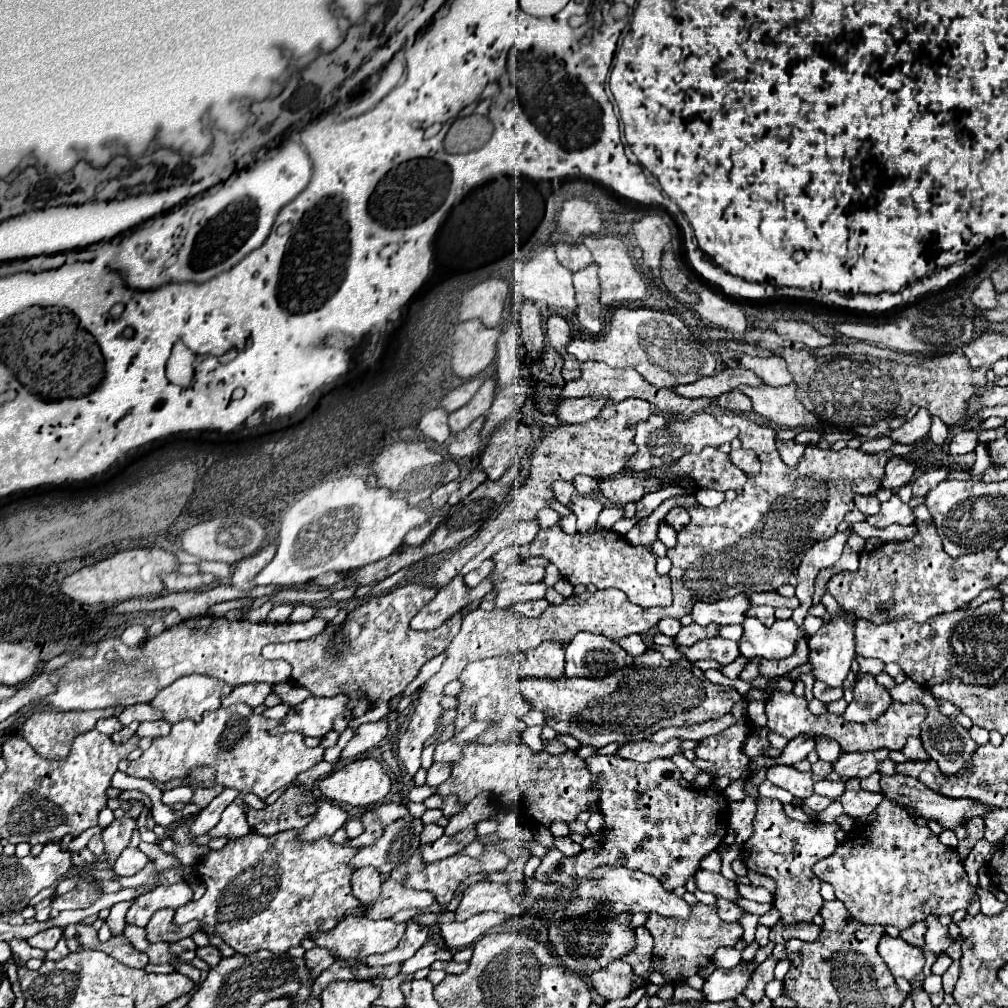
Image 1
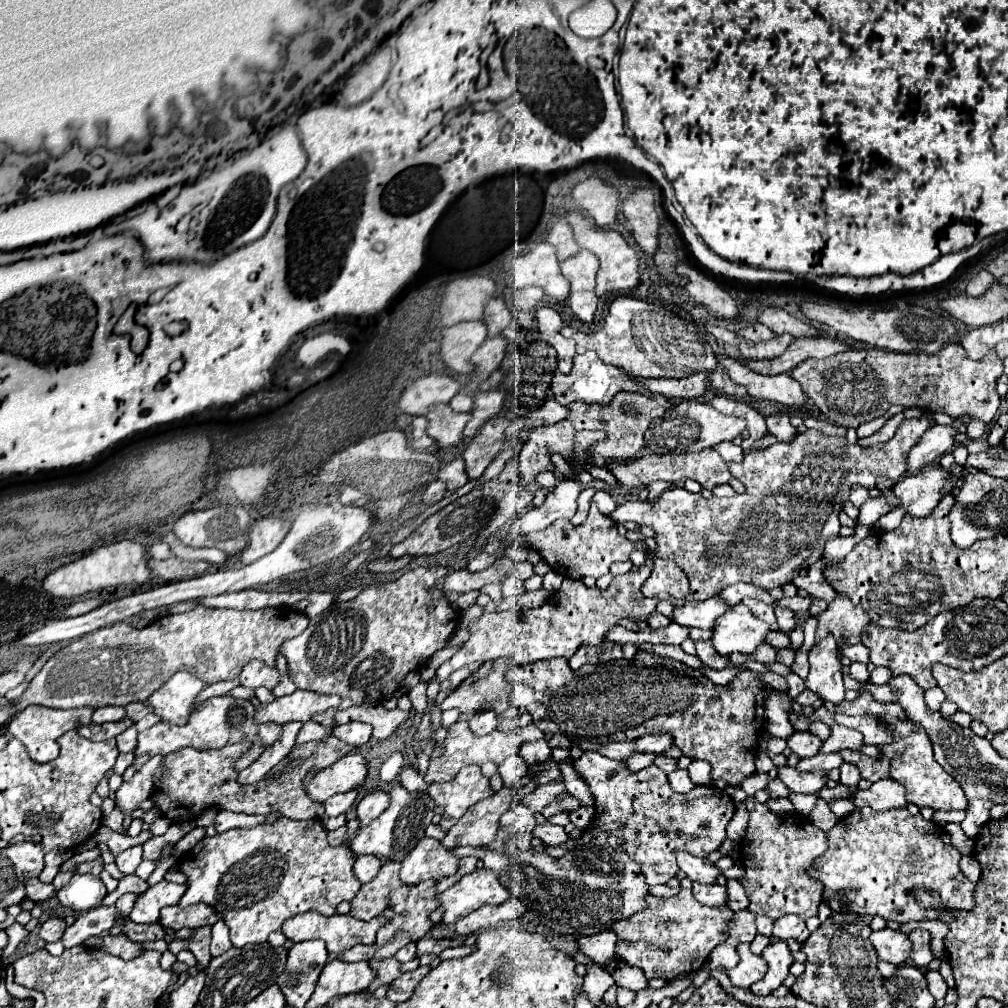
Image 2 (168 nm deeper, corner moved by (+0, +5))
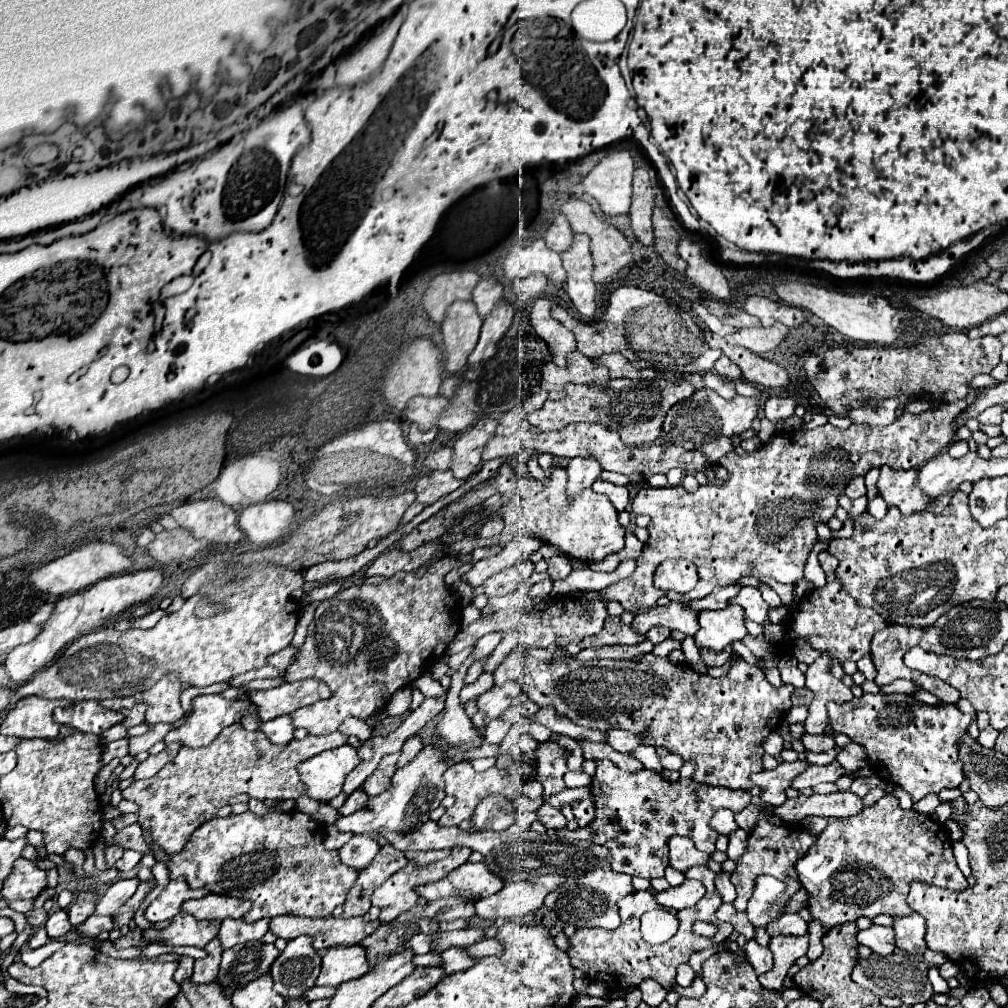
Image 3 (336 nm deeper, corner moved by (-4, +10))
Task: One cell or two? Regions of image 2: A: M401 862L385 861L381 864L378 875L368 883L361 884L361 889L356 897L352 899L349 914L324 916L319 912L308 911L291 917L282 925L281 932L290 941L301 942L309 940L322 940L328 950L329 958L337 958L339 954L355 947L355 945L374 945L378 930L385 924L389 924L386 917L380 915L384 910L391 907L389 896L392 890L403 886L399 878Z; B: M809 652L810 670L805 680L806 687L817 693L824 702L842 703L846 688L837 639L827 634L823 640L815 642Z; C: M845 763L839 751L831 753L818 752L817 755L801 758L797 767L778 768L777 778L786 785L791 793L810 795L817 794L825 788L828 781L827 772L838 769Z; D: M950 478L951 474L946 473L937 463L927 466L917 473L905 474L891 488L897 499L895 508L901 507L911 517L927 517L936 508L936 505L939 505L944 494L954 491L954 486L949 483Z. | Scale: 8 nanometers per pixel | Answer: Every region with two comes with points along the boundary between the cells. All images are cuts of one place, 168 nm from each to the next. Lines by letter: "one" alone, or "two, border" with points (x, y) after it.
A: two, border (349, 915), (361, 920), (369, 920), (379, 915)
B: one
C: two, border (796, 768), (800, 771), (818, 769), (826, 772)
D: one

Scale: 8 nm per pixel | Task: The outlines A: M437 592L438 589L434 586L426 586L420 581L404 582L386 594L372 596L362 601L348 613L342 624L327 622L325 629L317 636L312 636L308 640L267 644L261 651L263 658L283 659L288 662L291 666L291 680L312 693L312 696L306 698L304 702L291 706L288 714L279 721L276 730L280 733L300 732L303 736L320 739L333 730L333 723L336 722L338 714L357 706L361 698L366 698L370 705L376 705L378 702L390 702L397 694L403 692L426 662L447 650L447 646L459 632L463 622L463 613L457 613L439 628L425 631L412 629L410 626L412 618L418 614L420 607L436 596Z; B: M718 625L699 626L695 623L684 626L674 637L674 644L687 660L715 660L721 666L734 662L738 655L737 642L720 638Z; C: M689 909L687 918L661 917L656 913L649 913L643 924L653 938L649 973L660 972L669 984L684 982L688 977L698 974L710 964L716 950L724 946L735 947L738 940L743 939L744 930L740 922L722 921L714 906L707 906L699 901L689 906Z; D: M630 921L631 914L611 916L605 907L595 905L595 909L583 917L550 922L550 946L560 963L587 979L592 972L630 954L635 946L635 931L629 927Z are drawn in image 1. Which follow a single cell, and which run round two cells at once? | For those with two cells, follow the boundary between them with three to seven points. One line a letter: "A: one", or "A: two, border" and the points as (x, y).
A: two, border (312, 696), (331, 696), (343, 693), (348, 699), (348, 708)
B: two, border (716, 636), (705, 637), (691, 645), (679, 647)
C: one
D: one

